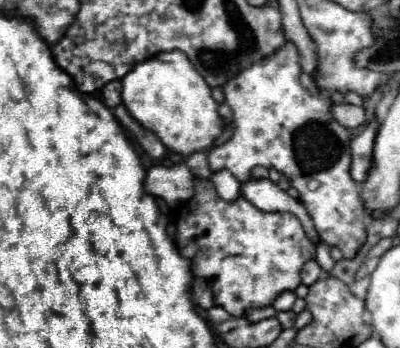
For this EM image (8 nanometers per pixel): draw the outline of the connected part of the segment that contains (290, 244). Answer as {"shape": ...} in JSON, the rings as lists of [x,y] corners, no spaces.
{"shape":[[[195,178],[195,196],[183,210],[185,216],[177,222],[175,244],[181,254],[191,256],[191,272],[199,278],[205,278],[213,290],[215,306],[225,308],[231,316],[243,318],[249,308],[271,306],[273,300],[285,292],[295,290],[301,284],[301,268],[305,262],[315,258],[315,244],[307,238],[299,218],[291,212],[261,212],[249,204],[243,196],[233,202],[225,202],[217,196],[217,190],[211,180]]]}

